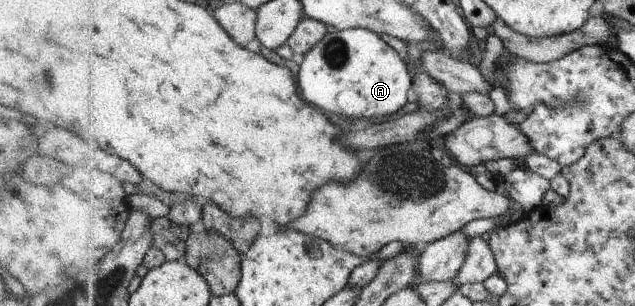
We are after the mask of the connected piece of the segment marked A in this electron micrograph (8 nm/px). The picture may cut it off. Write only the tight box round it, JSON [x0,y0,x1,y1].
[299,28,412,117]

